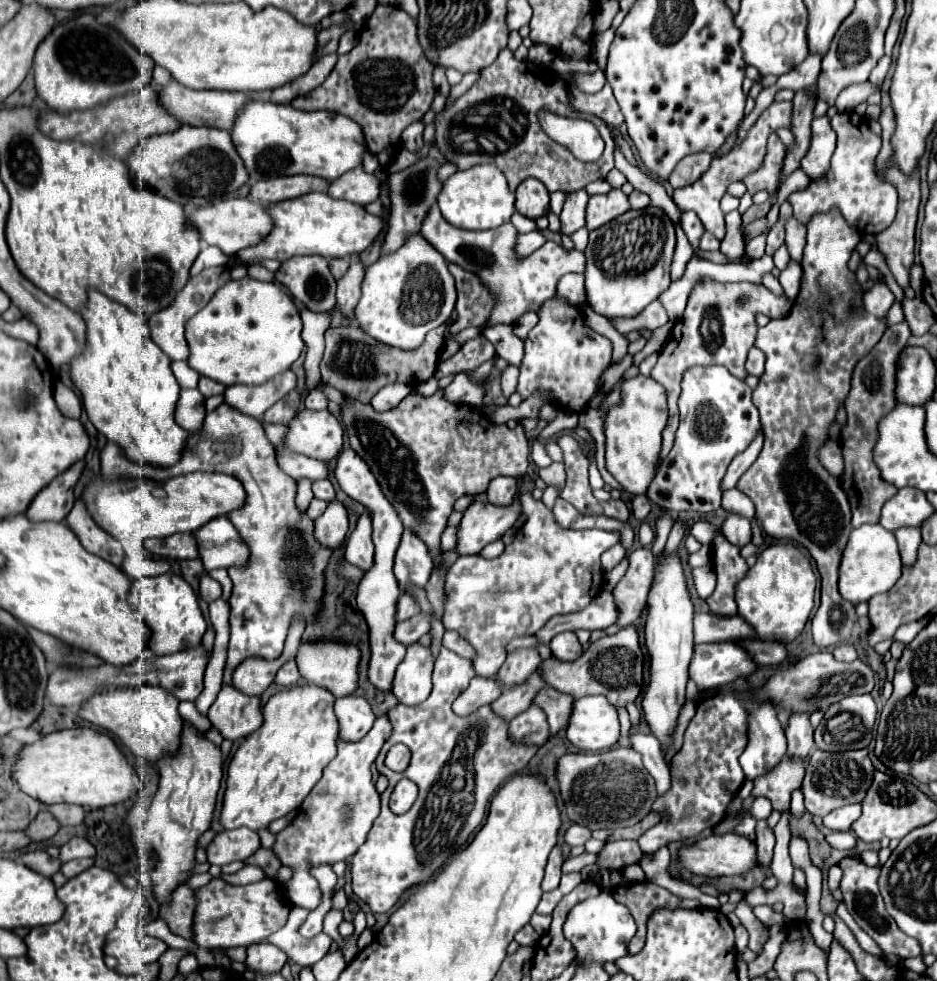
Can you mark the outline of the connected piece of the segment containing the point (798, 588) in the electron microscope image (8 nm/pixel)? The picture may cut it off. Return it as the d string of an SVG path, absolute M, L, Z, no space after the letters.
M791 543L769 545L757 557L757 563L747 571L747 575L735 585L737 615L753 627L757 637L787 645L801 635L813 611L815 585L817 579L813 567L803 551Z

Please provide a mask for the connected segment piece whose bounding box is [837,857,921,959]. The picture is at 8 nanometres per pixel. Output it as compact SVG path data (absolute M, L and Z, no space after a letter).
M843 857L837 865L843 869L843 879L841 879L843 903L847 905L847 911L853 915L857 925L881 947L881 951L885 955L887 953L895 953L901 959L909 959L909 957L919 955L921 953L919 943L913 937L907 937L905 933L901 933L897 929L897 925L895 925L895 921L885 911L885 905L883 905L883 899L881 899L879 887L877 887L879 867L869 867L861 859L855 859L855 857Z

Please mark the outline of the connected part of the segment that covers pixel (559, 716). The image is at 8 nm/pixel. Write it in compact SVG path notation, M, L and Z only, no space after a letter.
M545 687L545 689L541 689L541 693L537 693L533 703L540 706L547 715L551 735L555 735L561 727L567 725L567 719L571 715L571 707L573 707L571 695L565 695L551 687Z

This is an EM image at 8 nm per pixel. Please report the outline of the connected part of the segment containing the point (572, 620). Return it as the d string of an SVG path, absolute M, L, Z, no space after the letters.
M602 591L598 594L585 610L573 615L559 615L555 619L551 619L539 633L539 641L543 645L549 645L549 641L563 633L563 631L577 631L577 629L607 629L611 625L615 625L619 613L614 603L611 591Z

